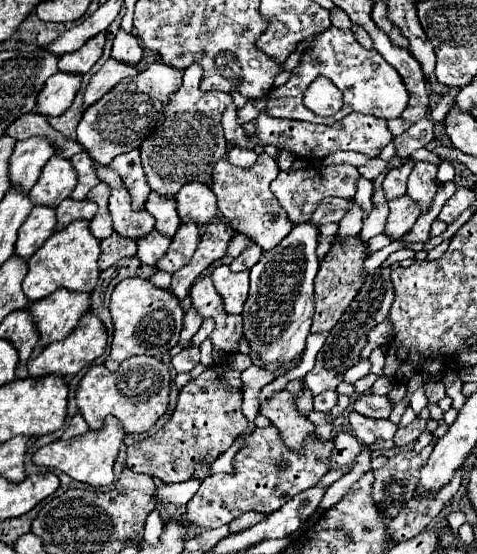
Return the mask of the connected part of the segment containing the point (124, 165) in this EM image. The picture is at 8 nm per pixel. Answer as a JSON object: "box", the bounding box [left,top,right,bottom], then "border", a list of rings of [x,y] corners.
{"box":[110,150,150,210],"border":[[[132,150],[128,154],[122,154],[122,156],[114,158],[110,168],[114,168],[120,174],[126,190],[132,196],[132,206],[142,210],[144,202],[146,202],[146,198],[150,194],[150,186],[148,186],[146,174],[144,174],[142,164],[140,164],[140,152]]]}

